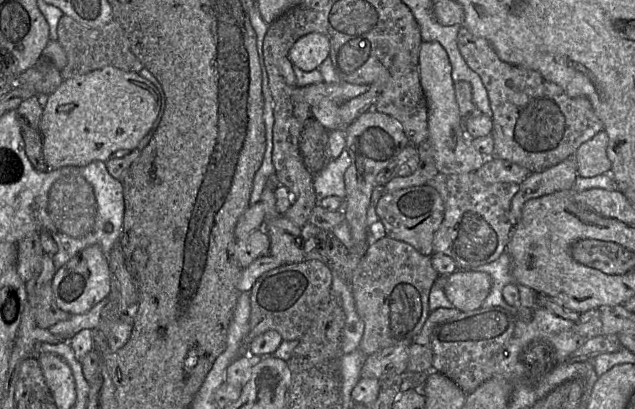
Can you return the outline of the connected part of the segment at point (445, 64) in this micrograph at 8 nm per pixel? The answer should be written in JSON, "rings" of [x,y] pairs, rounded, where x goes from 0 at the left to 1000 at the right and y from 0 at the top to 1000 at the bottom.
{"rings":[[[687,100],[665,103],[660,125],[661,203],[671,242],[674,269],[674,345],[682,367],[687,413],[698,425],[735,425],[753,416],[770,384],[754,374],[742,352],[742,337],[734,328],[726,296],[723,262],[717,237],[715,208],[710,186],[710,159],[704,127]]]}

